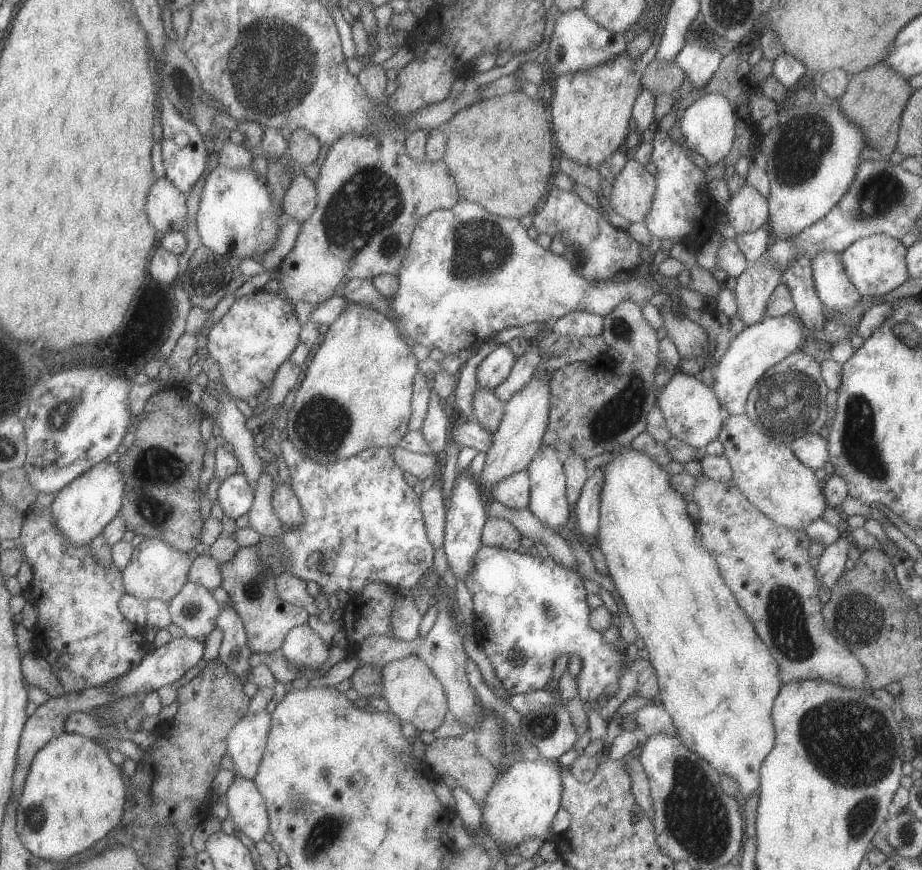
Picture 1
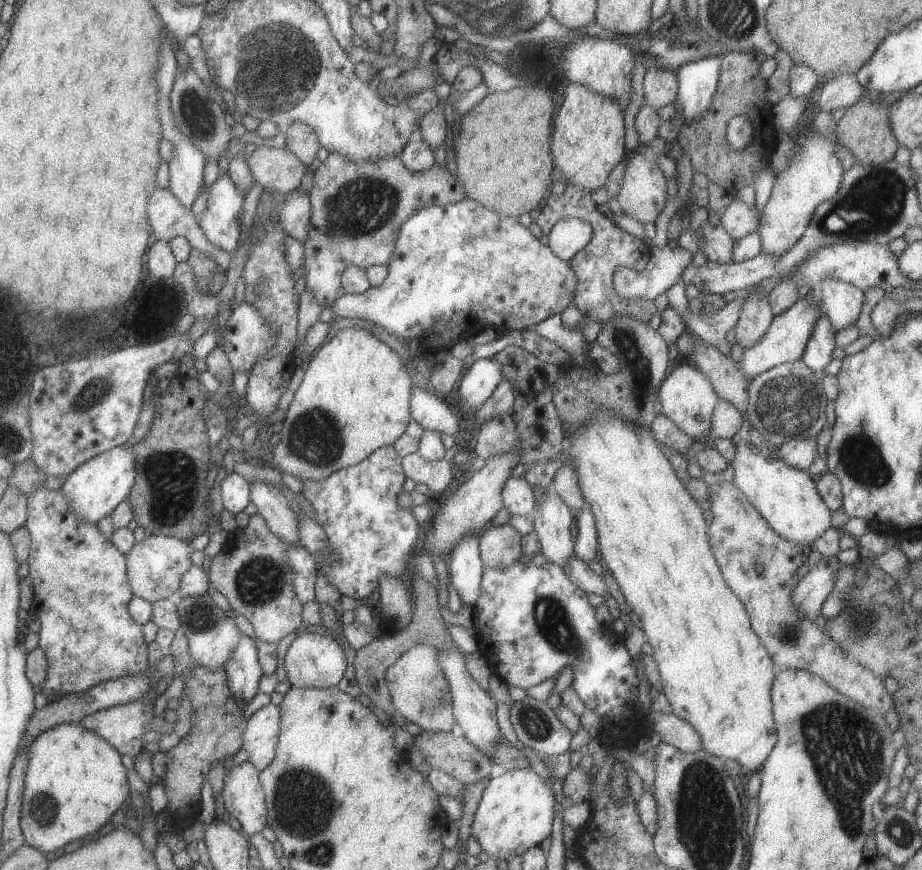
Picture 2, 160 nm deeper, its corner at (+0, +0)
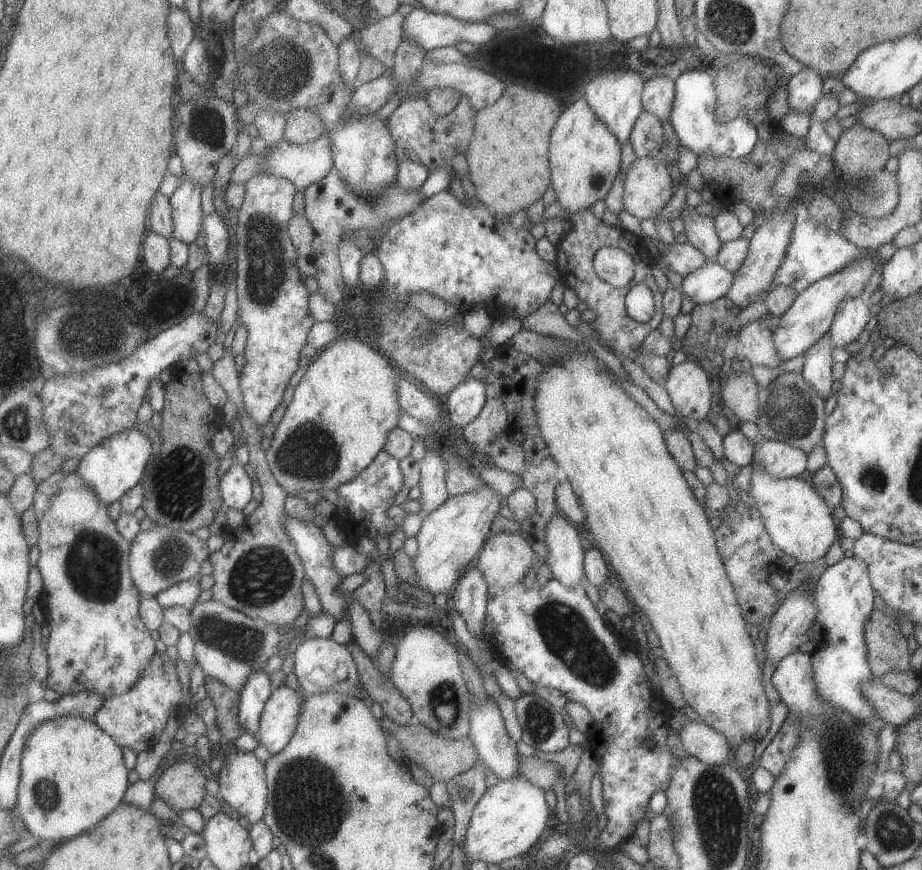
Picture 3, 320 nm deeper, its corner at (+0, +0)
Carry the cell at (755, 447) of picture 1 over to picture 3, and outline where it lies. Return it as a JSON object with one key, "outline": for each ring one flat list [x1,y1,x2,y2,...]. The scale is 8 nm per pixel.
{"outline":[[753,464,751,466,748,492,754,498,755,508,773,546,792,556,799,565,823,558,833,541,840,536,837,521,831,516,831,507,801,478,774,479]]}

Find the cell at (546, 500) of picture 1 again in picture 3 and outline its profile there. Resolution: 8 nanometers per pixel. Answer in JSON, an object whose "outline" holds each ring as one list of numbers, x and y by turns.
{"outline":[[559,513,553,514,545,525,546,565,552,578,564,587,576,587,584,578,584,551,577,529]]}

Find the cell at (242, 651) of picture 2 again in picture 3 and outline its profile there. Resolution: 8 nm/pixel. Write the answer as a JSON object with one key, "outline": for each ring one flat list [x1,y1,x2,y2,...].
{"outline":[[254,671,238,694,238,721,253,738,258,738,258,722,269,698,269,675,265,671]]}

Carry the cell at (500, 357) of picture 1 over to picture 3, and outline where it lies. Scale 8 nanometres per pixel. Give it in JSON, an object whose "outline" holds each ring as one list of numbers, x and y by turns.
{"outline":[[467,376,447,394,448,425,463,428,479,414,486,399,483,383]]}

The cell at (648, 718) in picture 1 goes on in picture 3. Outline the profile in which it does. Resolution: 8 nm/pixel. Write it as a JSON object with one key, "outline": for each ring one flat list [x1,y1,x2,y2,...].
{"outline":[[689,722,677,734,689,757,708,765,734,765,730,744,726,738,705,723]]}

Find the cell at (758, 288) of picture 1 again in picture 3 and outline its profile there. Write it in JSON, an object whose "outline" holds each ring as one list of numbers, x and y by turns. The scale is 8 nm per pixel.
{"outline":[[763,319,744,324,737,336,738,352,747,358,751,365,774,369,784,362,774,348,772,330,764,324]]}

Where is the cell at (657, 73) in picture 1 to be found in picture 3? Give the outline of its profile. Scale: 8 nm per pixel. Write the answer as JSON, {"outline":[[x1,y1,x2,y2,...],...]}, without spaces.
{"outline":[[656,77,644,82,641,93,642,110,656,116,661,122,670,118,674,97,674,82,669,77]]}

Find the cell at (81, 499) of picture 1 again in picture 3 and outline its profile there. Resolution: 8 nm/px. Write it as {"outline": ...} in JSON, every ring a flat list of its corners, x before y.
{"outline":[[131,425,128,429,120,430,120,433,104,438,92,446,80,458,75,472,90,489,93,489,98,501,108,505,119,499,126,490,141,482,151,454,151,440,135,425]]}

